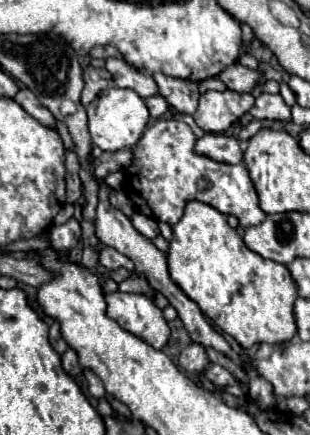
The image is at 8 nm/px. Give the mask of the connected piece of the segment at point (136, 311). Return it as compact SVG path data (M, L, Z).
M104 293L108 303L108 317L118 321L126 331L142 337L154 349L162 349L170 339L168 323L162 311L148 299L136 293Z

